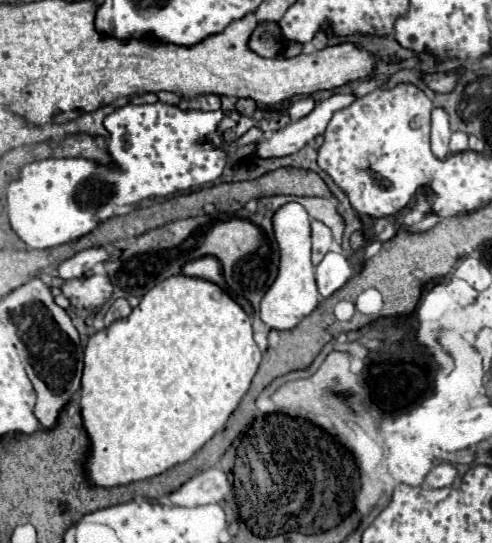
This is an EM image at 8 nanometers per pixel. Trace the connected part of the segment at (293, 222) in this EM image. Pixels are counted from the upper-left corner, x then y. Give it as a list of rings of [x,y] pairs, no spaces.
[[[296,201],[282,205],[272,217],[274,235],[280,247],[280,267],[276,283],[272,283],[272,287],[266,291],[260,303],[260,317],[272,329],[284,331],[296,327],[300,319],[304,315],[310,315],[320,301],[314,279],[314,265],[310,261],[310,221],[312,219],[306,213],[306,209]]]

